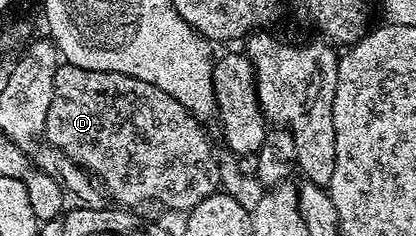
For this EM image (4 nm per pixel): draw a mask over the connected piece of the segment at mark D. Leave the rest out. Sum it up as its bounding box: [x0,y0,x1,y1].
[45,65,220,212]

